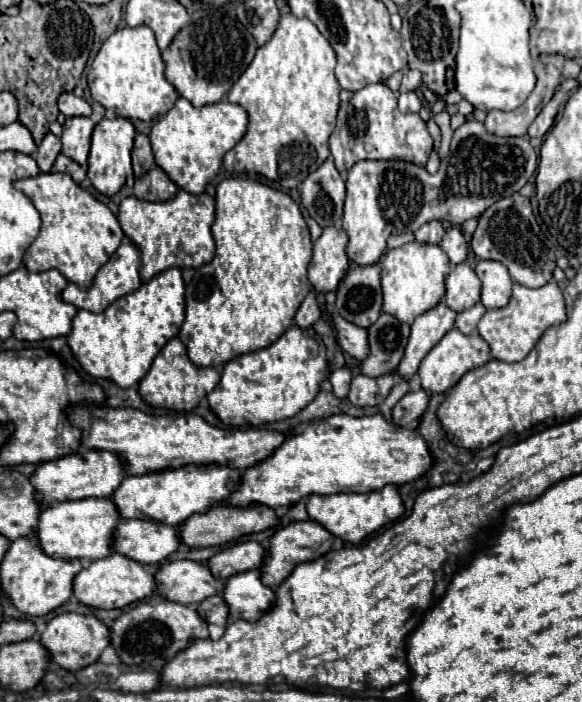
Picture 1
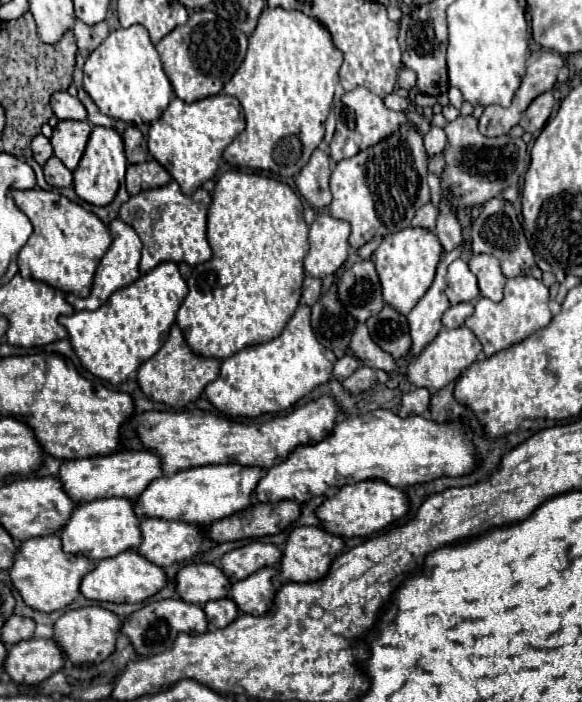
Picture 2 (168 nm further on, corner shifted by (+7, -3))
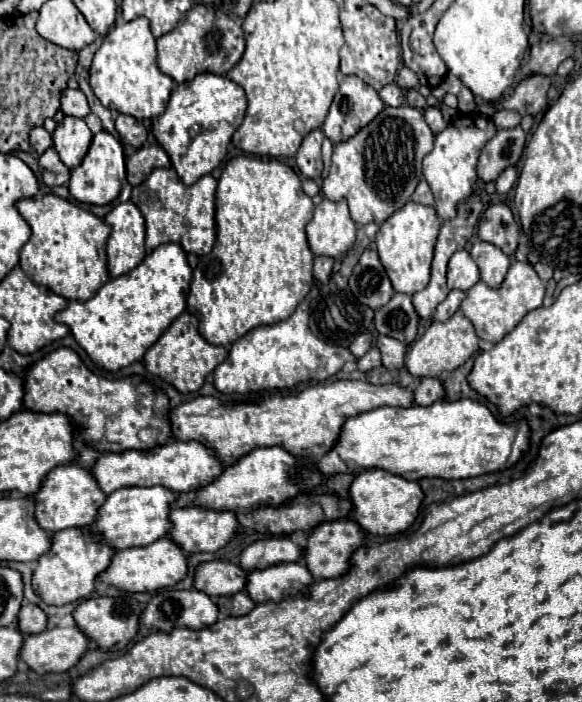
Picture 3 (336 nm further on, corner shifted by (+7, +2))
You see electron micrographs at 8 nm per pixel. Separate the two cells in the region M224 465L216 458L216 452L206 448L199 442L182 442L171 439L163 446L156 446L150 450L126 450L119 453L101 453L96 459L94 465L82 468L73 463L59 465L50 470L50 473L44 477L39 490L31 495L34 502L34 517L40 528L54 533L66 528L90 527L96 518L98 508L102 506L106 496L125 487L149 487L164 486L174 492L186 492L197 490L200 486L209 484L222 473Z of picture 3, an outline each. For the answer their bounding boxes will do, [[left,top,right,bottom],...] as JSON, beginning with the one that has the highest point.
[[89,439,224,495],[31,463,107,533]]

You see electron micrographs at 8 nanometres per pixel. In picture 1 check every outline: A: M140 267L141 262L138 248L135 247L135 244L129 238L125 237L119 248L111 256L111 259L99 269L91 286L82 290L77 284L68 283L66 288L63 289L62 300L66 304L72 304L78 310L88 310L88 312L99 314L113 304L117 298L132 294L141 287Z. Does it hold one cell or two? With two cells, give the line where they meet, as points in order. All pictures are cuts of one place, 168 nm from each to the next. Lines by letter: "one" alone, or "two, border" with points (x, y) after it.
A: one

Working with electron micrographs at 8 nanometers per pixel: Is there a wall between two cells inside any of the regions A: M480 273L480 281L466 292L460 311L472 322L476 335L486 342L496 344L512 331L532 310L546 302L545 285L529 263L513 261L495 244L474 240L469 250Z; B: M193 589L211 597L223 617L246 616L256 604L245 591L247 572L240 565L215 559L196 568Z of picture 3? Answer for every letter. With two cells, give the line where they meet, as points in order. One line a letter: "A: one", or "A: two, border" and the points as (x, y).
A: two, border (512, 260), (503, 281), (497, 288), (489, 287), (483, 281), (480, 281)
B: two, border (244, 591), (216, 596), (213, 599)

